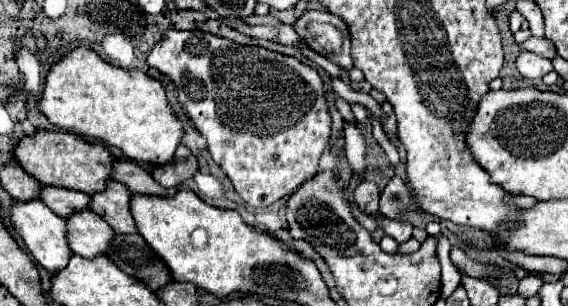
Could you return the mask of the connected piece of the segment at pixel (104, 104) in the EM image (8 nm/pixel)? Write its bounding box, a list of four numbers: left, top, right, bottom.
[39,46,183,166]

